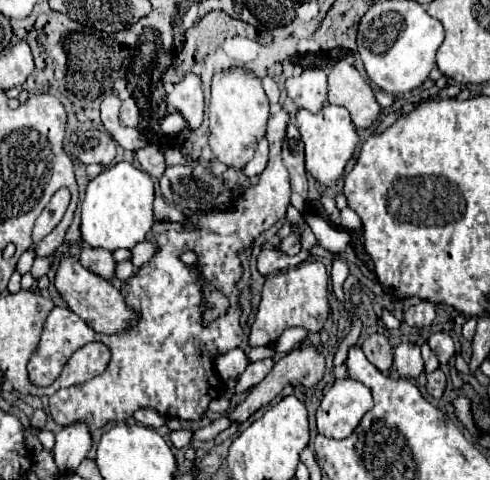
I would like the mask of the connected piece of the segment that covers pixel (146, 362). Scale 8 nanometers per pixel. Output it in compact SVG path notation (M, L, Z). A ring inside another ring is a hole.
M281 108L277 114L269 116L267 134L265 134L265 138L269 140L269 148L271 148L269 164L263 170L263 174L259 176L259 182L255 186L243 188L243 192L239 196L235 196L235 200L231 202L229 208L225 208L225 210L215 208L211 212L195 212L193 216L189 216L185 220L185 224L181 224L181 222L155 222L153 224L151 234L153 234L153 242L155 242L157 250L155 250L153 258L147 264L143 264L133 278L123 282L123 288L121 288L121 294L125 296L125 304L133 312L139 314L139 320L133 326L129 326L121 332L115 332L115 334L97 334L85 320L75 316L67 306L53 308L53 312L49 314L49 318L45 322L37 352L33 354L33 358L29 362L31 382L35 382L37 386L49 386L61 374L69 356L89 342L99 340L99 342L107 344L111 350L109 366L105 368L105 372L101 376L95 376L93 380L89 380L85 384L61 388L57 394L53 394L49 398L49 410L57 424L69 426L73 422L87 422L91 432L95 432L109 422L129 420L133 416L133 412L139 408L157 410L161 416L167 416L167 418L199 420L205 414L209 402L223 394L225 382L217 374L213 360L219 358L221 354L237 348L243 340L243 328L239 324L241 306L239 306L239 290L237 290L237 282L243 274L239 252L249 248L259 238L259 234L269 230L277 220L285 218L285 210L289 206L289 196L291 196L289 174L281 162L281 144L285 138L287 124L289 124L289 114L285 108ZM185 250L191 250L197 254L197 266L187 266L179 258ZM203 282L213 284L221 294L225 294L229 298L229 310L223 316L211 320L209 324L203 322L203 312L207 308L205 298L203 298Z

